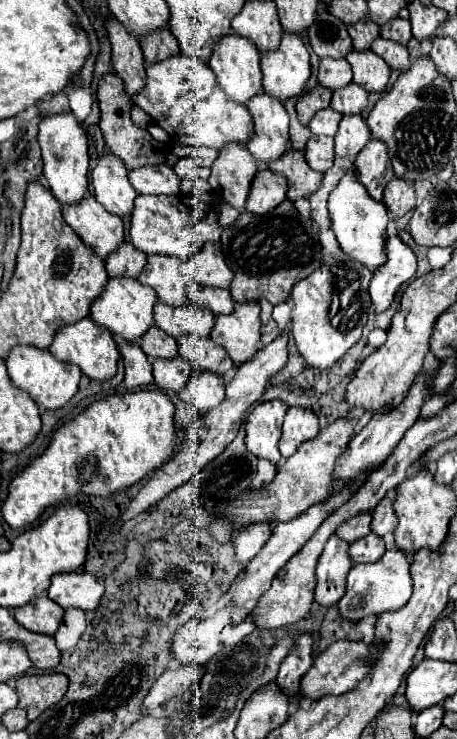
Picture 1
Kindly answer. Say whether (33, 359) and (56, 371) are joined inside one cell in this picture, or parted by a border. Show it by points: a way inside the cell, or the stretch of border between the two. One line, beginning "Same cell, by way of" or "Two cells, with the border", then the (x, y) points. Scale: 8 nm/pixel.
Same cell, by way of (39, 371)

